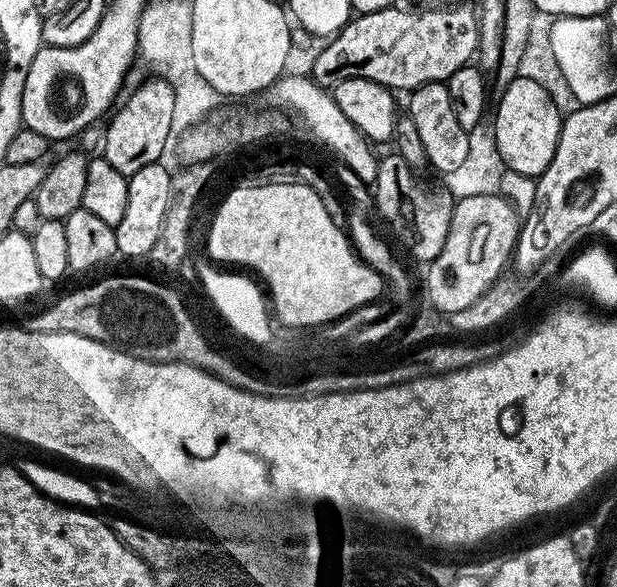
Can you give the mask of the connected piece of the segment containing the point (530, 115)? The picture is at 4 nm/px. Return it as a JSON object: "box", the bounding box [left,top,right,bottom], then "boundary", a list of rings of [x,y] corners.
{"box":[491,76,563,179],"boundary":[[[520,76],[507,88],[507,92],[503,92],[501,98],[496,99],[495,105],[497,115],[492,115],[491,121],[506,167],[536,179],[555,156],[563,115],[555,108],[551,96],[547,96],[547,88],[535,84],[535,80]]]}

